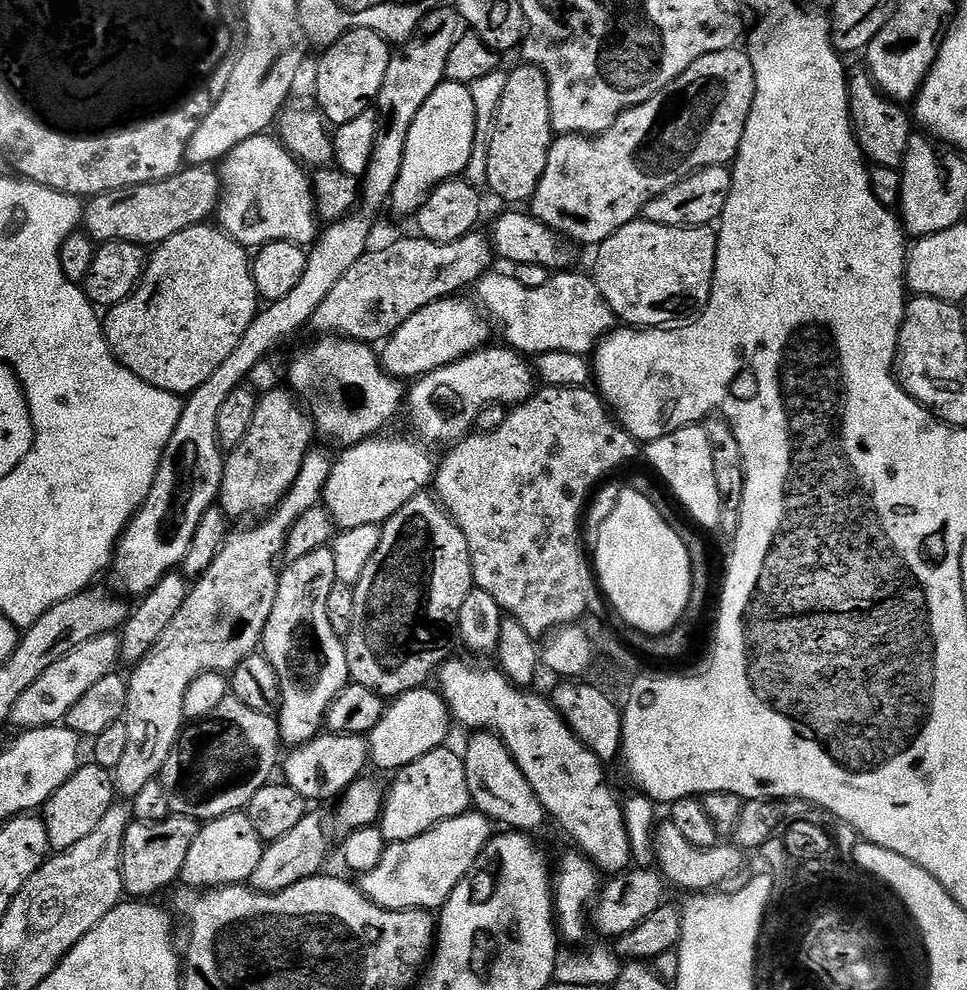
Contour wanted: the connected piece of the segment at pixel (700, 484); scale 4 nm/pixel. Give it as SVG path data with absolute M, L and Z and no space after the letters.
M707 427L679 428L677 432L647 441L646 448L648 448L648 460L652 463L651 471L663 481L667 491L674 497L675 503L687 513L690 520L692 515L691 523L701 529L719 529L722 505L718 494L718 482L714 482L714 462L710 458Z

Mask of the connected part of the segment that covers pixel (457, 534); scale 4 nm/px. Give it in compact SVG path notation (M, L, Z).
M435 495L415 496L413 500L406 502L406 506L402 506L402 510L398 510L389 520L385 520L382 527L384 530L382 542L378 546L378 550L374 550L374 558L370 558L366 570L362 570L362 578L354 586L354 626L350 626L350 634L346 637L344 649L351 683L366 686L366 690L374 690L385 698L395 698L415 688L425 687L429 683L428 679L431 676L433 679L439 673L440 667L453 655L452 640L454 644L454 633L460 622L462 602L466 602L466 598L473 595L474 581L472 578L472 555L470 546L466 542L466 534L462 534L462 530L444 511Z

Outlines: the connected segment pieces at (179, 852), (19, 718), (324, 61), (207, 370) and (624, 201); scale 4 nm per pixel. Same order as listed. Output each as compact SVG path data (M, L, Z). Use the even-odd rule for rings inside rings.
M171 815L157 824L141 824L133 822L128 825L124 835L124 857L122 858L122 878L124 890L132 898L152 898L155 892L168 888L179 881L182 862L186 862L186 854L193 844L194 838L200 833L200 824L189 816Z
M119 635L99 636L78 646L70 654L66 654L66 658L54 662L54 666L50 666L50 670L46 670L42 678L38 678L38 682L34 682L34 686L30 686L30 690L26 690L22 698L18 698L12 711L11 723L17 724L17 729L27 730L50 728L67 721L74 702L78 702L78 698L82 698L82 694L90 690L90 686L95 686L96 683L102 682L102 678L113 675L115 668L112 667L118 664L119 660Z
M354 30L347 32L338 43L323 53L316 68L316 100L319 111L329 125L339 126L369 111L382 90L386 66L390 59L390 45L377 32Z
M208 222L191 224L186 230L182 230L170 238L166 238L161 244L155 245L147 257L144 265L144 276L140 279L140 283L125 300L107 309L102 320L104 336L108 339L112 357L119 364L126 366L126 370L130 370L138 378L142 378L142 382L146 382L150 386L158 386L158 390L173 392L181 398L187 397L198 386L202 386L202 382L206 382L210 378L210 374L214 374L214 370L218 370L218 366L222 366L222 362L226 362L226 358L230 358L234 346L238 346L238 342L242 342L242 334L246 334L246 330L250 330L250 326L256 321L262 308L262 297L260 291L256 289L256 283L252 277L252 260L249 249L243 248L237 240L227 236L223 228L219 226L211 228L210 225L211 223Z
M733 46L721 52L706 54L702 58L698 58L698 62L694 62L679 78L670 82L670 86L666 86L661 92L654 94L654 98L650 98L617 116L614 126L610 126L610 130L601 132L598 136L557 135L550 150L550 158L546 158L546 174L542 174L542 182L538 182L538 190L530 201L531 215L541 220L547 228L553 228L559 236L564 237L573 245L592 244L591 246L599 246L603 240L610 238L610 234L622 230L622 226L626 226L631 220L637 219L643 213L646 205L658 194L662 194L662 190L670 190L670 186L682 182L690 174L694 174L703 168L731 165L740 149L742 134L746 130L746 122L750 118L750 110L756 93L754 66L750 62L747 51L740 49L739 52L738 49L739 47Z

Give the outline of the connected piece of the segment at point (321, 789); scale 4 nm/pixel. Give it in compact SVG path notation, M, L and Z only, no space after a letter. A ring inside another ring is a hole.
M321 734L315 736L309 744L302 744L291 749L283 757L283 783L289 784L302 798L309 802L332 800L344 795L354 781L365 775L364 767L369 767L368 742L363 736L334 736Z

